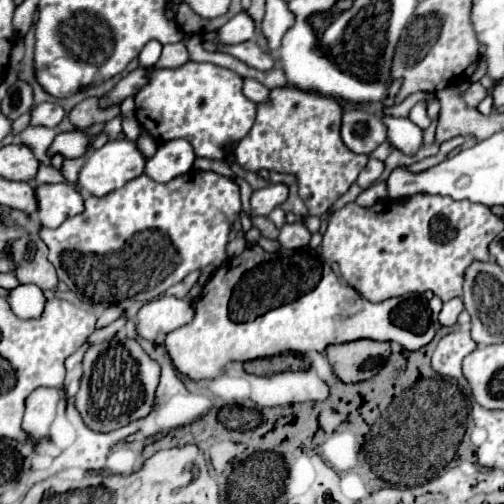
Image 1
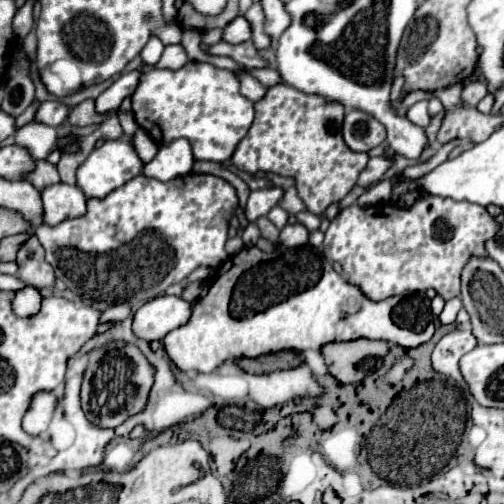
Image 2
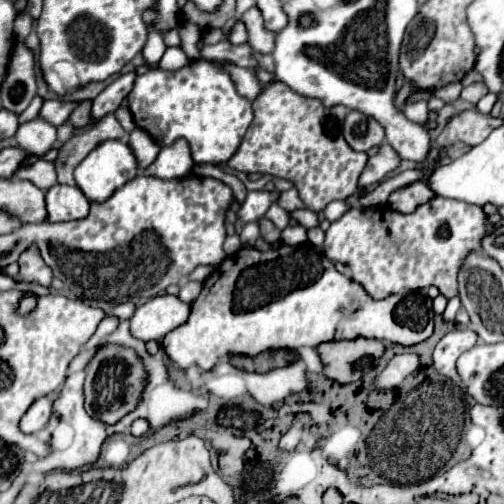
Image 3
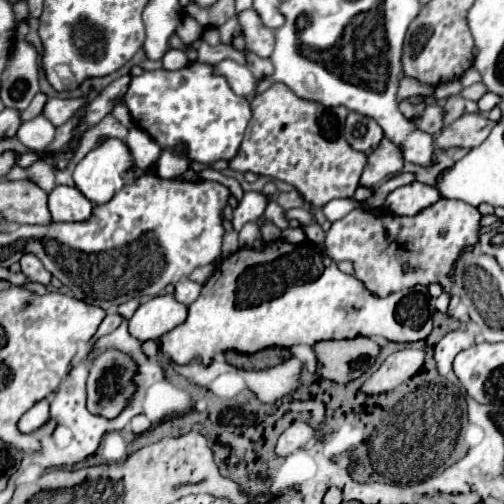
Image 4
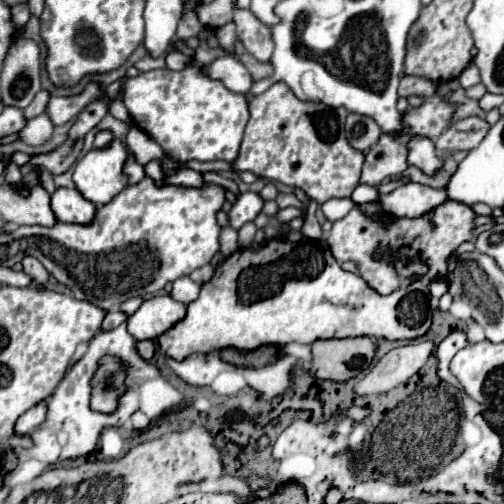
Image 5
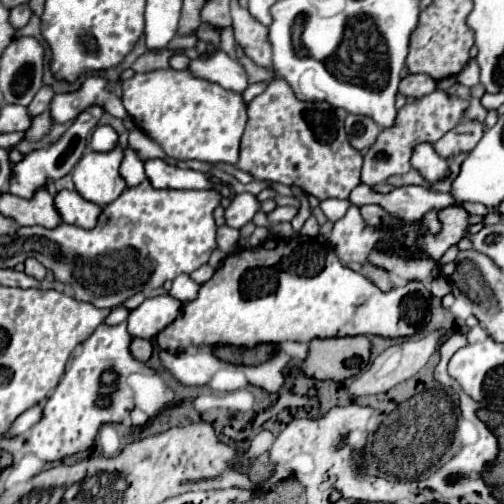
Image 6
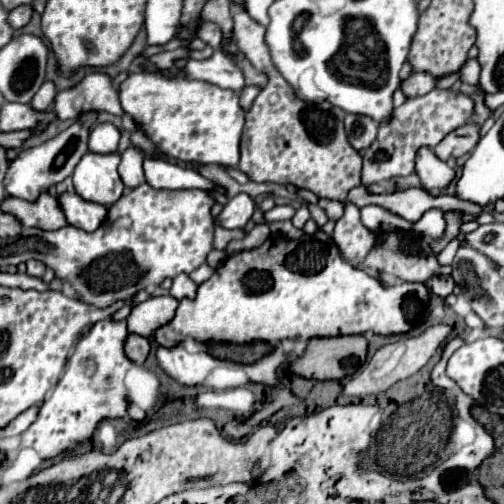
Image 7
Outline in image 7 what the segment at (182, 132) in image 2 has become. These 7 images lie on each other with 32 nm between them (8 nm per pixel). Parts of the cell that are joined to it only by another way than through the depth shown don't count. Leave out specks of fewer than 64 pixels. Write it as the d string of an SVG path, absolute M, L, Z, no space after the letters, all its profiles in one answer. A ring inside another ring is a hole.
M140 72L130 74L120 84L120 104L126 114L130 114L138 128L170 158L184 162L202 162L202 164L220 164L236 166L240 160L240 136L246 120L246 112L240 106L240 96L232 90L224 90L216 84L204 80L190 80L184 74L172 76L170 72Z

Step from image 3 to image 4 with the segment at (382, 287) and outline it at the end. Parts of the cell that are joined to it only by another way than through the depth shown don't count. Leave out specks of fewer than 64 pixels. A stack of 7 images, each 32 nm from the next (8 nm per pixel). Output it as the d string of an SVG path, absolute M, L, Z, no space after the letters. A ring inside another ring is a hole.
M440 198L414 216L398 216L386 208L372 210L358 206L344 218L332 222L324 244L334 262L352 262L354 278L358 278L372 296L384 298L418 284L440 284L450 296L458 260L466 246L478 244L480 220L482 214L476 206L448 198Z

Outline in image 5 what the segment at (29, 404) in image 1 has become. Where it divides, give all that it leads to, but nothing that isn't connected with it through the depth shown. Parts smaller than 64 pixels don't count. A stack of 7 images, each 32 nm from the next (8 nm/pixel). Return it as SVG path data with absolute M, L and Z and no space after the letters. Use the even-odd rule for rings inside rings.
M46 400L38 402L36 406L32 406L28 412L24 412L18 422L16 422L16 432L18 434L28 434L32 432L34 428L38 428L44 420L46 420L46 412L48 412L48 404Z

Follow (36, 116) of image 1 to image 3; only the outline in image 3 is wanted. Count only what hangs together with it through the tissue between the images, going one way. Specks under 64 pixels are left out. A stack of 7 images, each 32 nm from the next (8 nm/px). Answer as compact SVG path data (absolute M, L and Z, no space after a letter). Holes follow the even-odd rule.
M46 100L44 104L42 104L42 108L40 108L40 118L42 120L46 120L48 124L52 124L52 126L60 126L60 124L64 124L66 120L68 120L68 116L70 116L70 112L76 108L76 104L72 104L72 102L62 102L62 100Z

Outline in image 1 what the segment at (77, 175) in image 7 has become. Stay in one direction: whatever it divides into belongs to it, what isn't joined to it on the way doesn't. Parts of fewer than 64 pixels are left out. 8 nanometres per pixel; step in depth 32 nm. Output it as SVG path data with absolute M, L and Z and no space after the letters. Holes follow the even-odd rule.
M126 138L124 140L108 140L102 148L94 150L88 156L88 162L84 164L84 168L78 174L78 186L92 196L108 196L110 192L122 188L130 180L142 176L144 166L146 166L146 158L134 140L126 140Z

